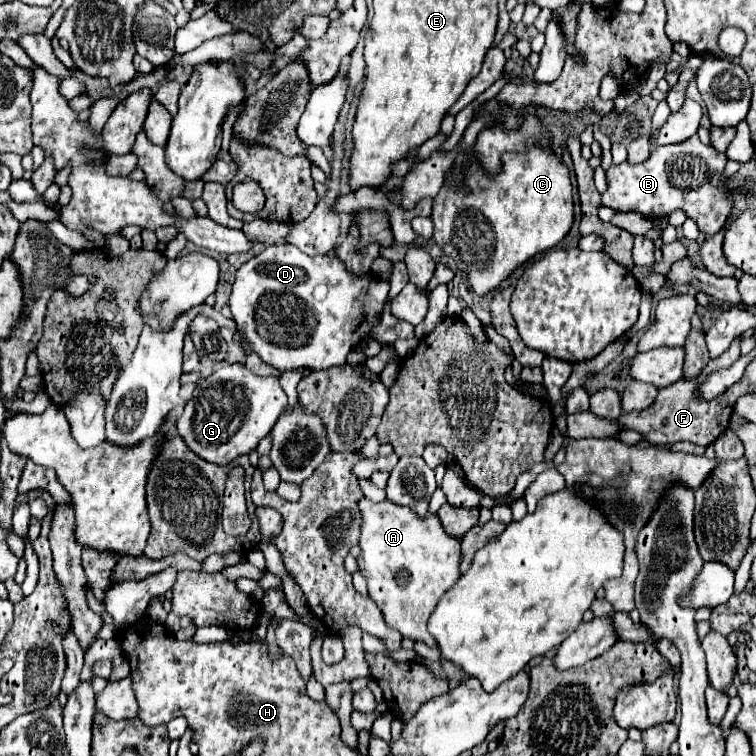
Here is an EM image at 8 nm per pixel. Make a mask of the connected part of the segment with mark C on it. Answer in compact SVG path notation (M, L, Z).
M529 149L529 153L505 153L505 157L501 157L501 173L497 173L497 177L485 177L485 173L481 173L481 165L477 165L477 161L473 161L473 169L469 169L469 177L465 177L465 189L451 191L451 189L441 187L439 195L433 201L433 215L431 217L435 223L435 231L433 231L435 243L457 263L457 267L461 271L469 273L467 283L469 283L471 291L477 295L485 295L485 293L493 291L503 279L507 279L521 263L531 259L535 253L555 247L569 233L571 223L573 223L573 187L571 187L571 179L569 179L569 169L557 159L555 153L545 153L543 149Z

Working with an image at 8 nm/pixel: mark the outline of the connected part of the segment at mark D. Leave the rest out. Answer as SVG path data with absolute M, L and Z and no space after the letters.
M271 245L251 261L241 265L241 269L235 275L229 305L237 329L241 333L245 355L253 351L261 357L261 361L265 361L271 367L319 371L319 369L345 365L349 351L369 335L375 323L379 323L387 293L389 293L389 283L369 275L367 277L349 275L345 271L345 265L331 255L309 257L293 245Z

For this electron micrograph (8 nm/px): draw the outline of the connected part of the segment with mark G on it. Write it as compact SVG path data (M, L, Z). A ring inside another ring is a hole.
M227 363L217 367L211 377L201 379L177 421L177 431L187 447L215 465L227 465L241 455L257 449L259 441L269 435L277 417L287 407L277 377L257 377L245 365Z

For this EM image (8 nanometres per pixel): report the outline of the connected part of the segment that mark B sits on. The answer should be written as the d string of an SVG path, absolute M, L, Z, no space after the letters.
M697 135L677 145L655 147L643 163L629 165L625 161L607 169L607 189L601 193L601 205L641 215L669 215L681 207L681 199L689 199L689 203L693 199L693 215L699 215L699 231L715 235L723 229L733 209L729 179L723 175L725 163L727 155L715 151L711 145L703 145Z

